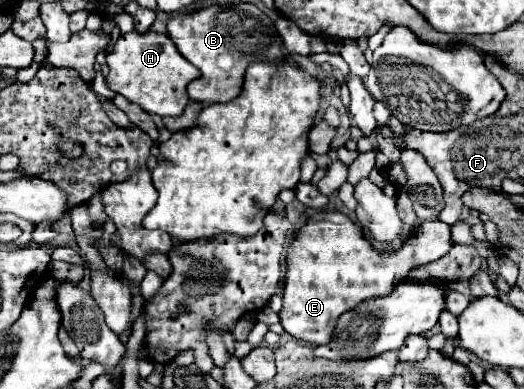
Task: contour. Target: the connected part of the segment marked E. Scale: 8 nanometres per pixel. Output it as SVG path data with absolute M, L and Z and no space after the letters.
M317 212L297 232L287 250L283 310L279 312L281 326L297 340L315 346L327 344L343 312L353 310L363 300L385 296L397 282L407 278L413 268L439 260L451 246L451 226L433 220L419 224L419 228L403 240L399 250L379 252L363 236L361 226L343 212Z

